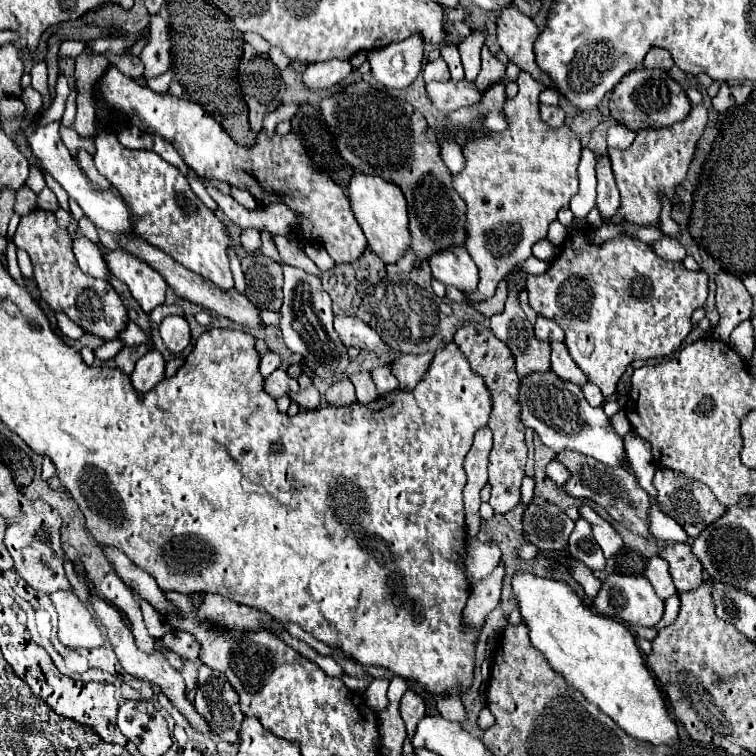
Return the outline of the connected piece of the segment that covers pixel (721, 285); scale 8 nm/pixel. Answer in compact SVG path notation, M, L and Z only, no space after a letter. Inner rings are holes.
M726 272L716 276L716 308L720 312L720 324L714 328L714 338L728 342L730 332L752 316L752 296L744 284Z

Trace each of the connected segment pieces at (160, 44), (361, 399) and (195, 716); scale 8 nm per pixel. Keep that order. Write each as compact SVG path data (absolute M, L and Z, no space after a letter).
M158 16L150 18L150 40L146 44L146 48L142 50L142 60L146 64L146 78L154 78L160 76L160 72L168 70L170 66L170 38L168 38L168 28L166 22Z
M354 372L350 376L350 380L352 380L354 388L356 388L358 404L372 404L372 400L378 400L378 392L374 388L370 372Z
M90 596L88 602L90 602L94 614L98 616L98 620L102 622L102 626L106 626L108 640L110 640L110 644L112 644L112 648L114 648L114 652L116 652L120 664L122 664L122 668L124 668L128 674L136 676L136 678L148 680L148 682L152 682L152 684L158 684L158 686L162 688L162 692L168 696L168 700L170 700L178 710L184 710L182 714L186 716L186 720L190 722L190 726L192 726L196 732L200 732L200 734L210 734L208 722L204 722L204 716L200 716L200 714L196 712L194 704L186 697L185 683L181 674L172 668L159 652L154 655L148 655L136 648L131 629L122 622L122 616L120 616L118 608L114 608L110 602L106 602L106 600L100 598L100 596Z

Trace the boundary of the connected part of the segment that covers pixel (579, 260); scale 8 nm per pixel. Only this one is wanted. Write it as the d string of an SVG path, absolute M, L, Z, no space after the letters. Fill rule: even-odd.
M574 230L574 232L570 232L570 234L564 238L564 244L562 244L562 248L560 248L560 254L550 262L550 268L548 268L544 274L540 274L540 276L532 276L532 274L530 274L530 276L526 278L526 290L528 290L530 306L532 306L538 314L542 314L542 316L554 320L554 322L566 332L564 344L566 344L570 356L572 356L572 360L580 366L580 370L588 376L588 380L590 380L592 384L600 386L604 398L610 398L610 396L616 394L616 386L618 386L622 374L626 372L626 368L628 368L634 360L650 360L650 358L668 356L668 354L672 354L672 352L676 352L676 350L680 348L680 344L684 342L684 338L686 338L686 336L690 334L690 330L692 330L692 328L690 328L690 316L692 316L692 312L698 310L698 308L702 308L704 302L706 302L706 296L708 296L708 274L702 272L702 270L696 270L696 272L686 270L682 262L666 262L664 258L660 258L660 256L654 252L654 248L652 248L650 244L646 244L646 242L634 238L634 236L628 236L628 234L620 234L620 236L616 236L616 240L606 240L606 244L588 244L588 240L586 240L586 230L582 230L582 232L580 232L580 230Z

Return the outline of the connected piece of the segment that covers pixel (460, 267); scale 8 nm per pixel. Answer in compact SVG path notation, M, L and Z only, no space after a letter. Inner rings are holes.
M450 248L430 256L432 274L444 286L454 286L460 292L476 292L478 268L466 248Z

